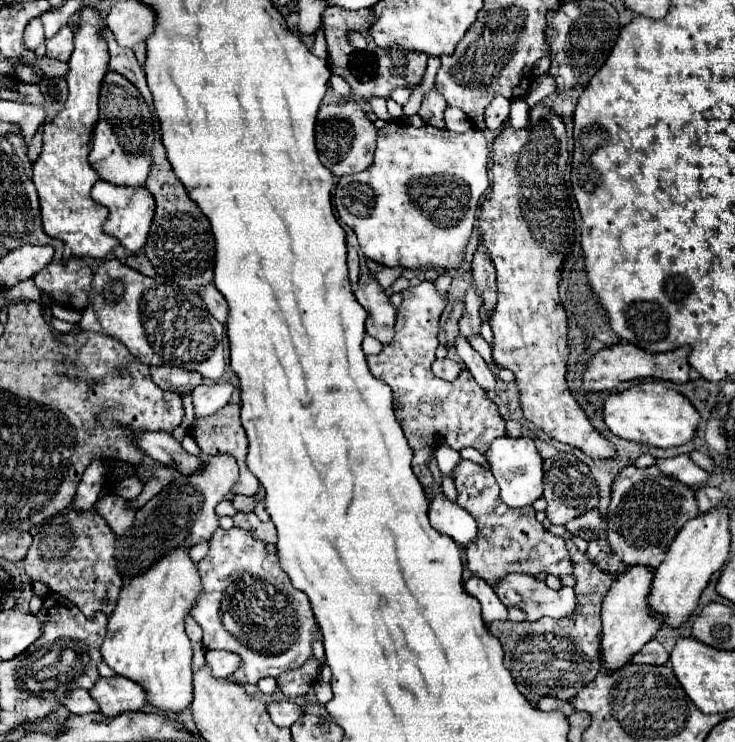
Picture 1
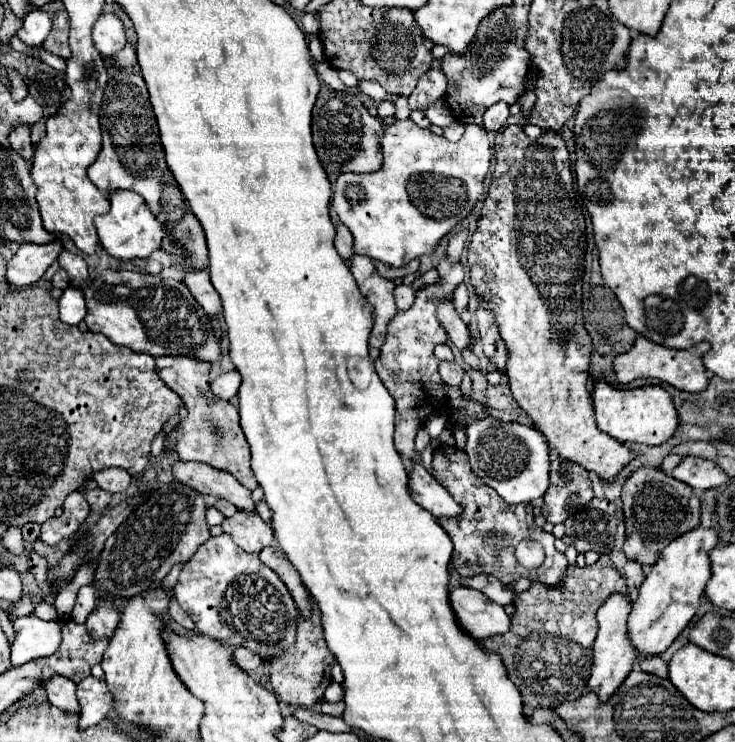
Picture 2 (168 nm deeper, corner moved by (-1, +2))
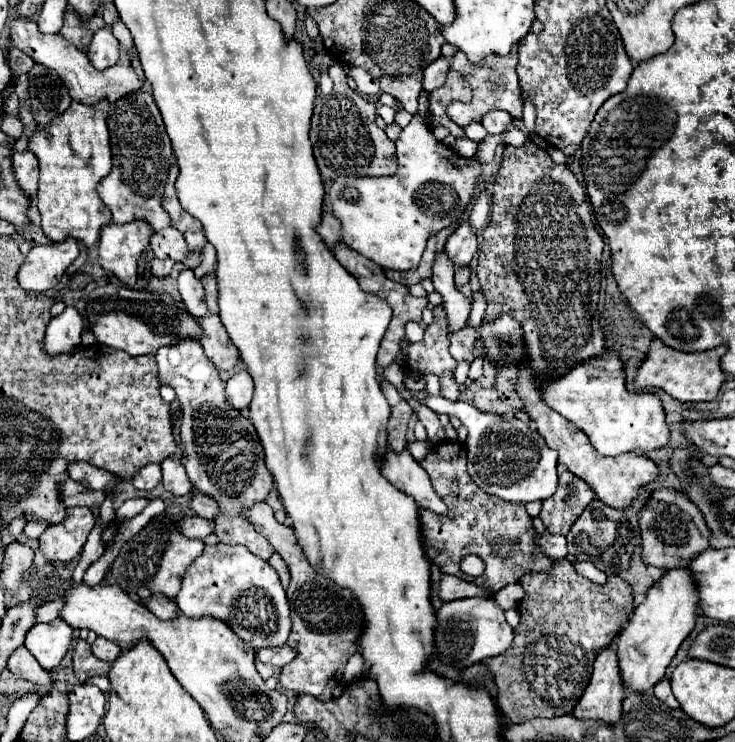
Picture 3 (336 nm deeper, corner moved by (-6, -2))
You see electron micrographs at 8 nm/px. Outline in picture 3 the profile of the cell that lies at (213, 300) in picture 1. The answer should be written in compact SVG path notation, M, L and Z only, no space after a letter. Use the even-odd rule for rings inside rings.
M185 268L179 274L179 292L185 308L193 316L205 316L207 314L207 304L205 304L205 288L199 278L195 278L193 270Z

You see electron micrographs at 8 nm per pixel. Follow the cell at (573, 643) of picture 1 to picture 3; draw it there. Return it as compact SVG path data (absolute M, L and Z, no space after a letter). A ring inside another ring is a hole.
M565 558L557 560L555 568L551 568L549 574L531 572L523 576L521 586L525 588L525 596L517 606L521 622L515 628L513 644L503 654L483 660L497 684L497 704L511 724L523 724L541 716L553 718L573 712L589 684L595 656L613 642L621 624L635 610L631 584L621 576L609 574L605 584L595 584L589 578L581 576Z

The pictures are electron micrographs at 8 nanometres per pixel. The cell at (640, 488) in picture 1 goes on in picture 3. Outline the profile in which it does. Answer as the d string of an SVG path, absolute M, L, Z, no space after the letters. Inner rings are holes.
M659 488L651 494L651 498L643 504L639 512L639 528L643 536L643 562L647 566L657 566L661 570L681 566L683 562L689 562L691 558L701 554L709 546L711 536L701 510L689 500L685 492L673 488ZM659 498L671 498L671 502Z

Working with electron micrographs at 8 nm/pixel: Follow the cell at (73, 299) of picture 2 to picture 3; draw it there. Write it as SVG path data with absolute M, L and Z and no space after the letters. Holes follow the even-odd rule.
M67 306L47 326L45 352L47 354L71 352L71 348L77 348L81 344L81 332L83 332L83 316L75 306Z

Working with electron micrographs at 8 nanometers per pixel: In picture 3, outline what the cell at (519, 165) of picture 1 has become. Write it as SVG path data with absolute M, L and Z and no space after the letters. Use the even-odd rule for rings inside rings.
M527 142L521 148L505 146L499 174L493 182L493 204L491 204L491 222L483 232L483 246L479 250L477 260L477 278L481 284L481 292L487 298L487 310L483 320L493 322L503 314L509 314L521 324L523 330L523 346L527 358L519 364L517 378L517 394L523 398L525 410L529 418L537 424L537 432L545 438L547 446L559 452L559 462L567 466L569 472L587 480L595 490L597 498L603 500L611 508L627 508L631 500L637 496L639 486L657 478L657 464L635 452L619 454L619 456L603 456L589 442L587 434L575 428L567 418L559 412L551 410L541 396L541 380L557 378L567 374L577 364L601 354L605 350L603 332L599 326L597 302L599 302L599 282L601 282L601 252L603 252L603 236L593 218L591 202L583 186L577 182L575 174L565 164L555 164L551 156Z

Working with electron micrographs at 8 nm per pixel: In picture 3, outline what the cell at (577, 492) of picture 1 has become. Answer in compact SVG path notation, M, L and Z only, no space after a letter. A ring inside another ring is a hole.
M565 470L559 476L557 492L551 498L543 500L543 510L539 516L551 534L567 534L593 498L593 488L585 480Z

